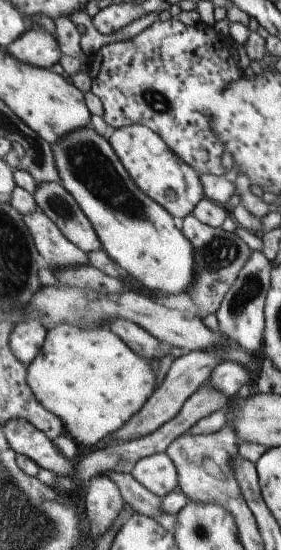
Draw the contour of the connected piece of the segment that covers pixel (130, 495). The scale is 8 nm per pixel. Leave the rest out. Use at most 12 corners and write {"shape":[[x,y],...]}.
{"shape":[[101,472],[119,488],[134,513],[173,534],[174,514],[130,473]]}

